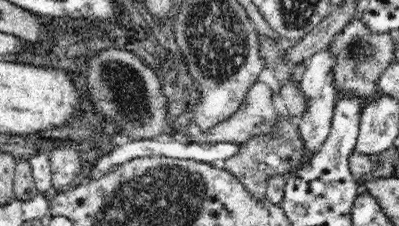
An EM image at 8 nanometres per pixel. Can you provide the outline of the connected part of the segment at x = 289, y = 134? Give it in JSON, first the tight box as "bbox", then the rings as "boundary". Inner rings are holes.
{"bbox":[225,117,307,199],"boundary":[[[278,117],[274,131],[248,139],[244,146],[238,149],[234,157],[229,158],[225,164],[225,170],[229,171],[246,188],[254,199],[266,197],[266,181],[272,175],[287,175],[289,171],[301,165],[307,159],[306,148],[302,141],[298,128],[298,120],[294,117]]]}

